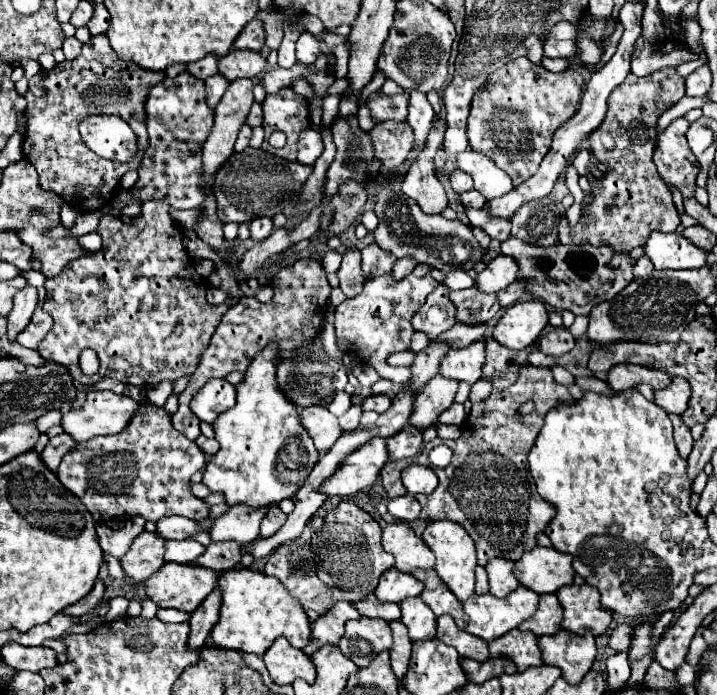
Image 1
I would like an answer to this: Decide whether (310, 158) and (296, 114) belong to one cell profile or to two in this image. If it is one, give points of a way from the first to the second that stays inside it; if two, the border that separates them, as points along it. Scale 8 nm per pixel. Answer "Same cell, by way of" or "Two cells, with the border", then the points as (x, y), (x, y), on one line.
Two cells, with the border (297, 162), (299, 135), (303, 131), (305, 131), (305, 129), (311, 127)

